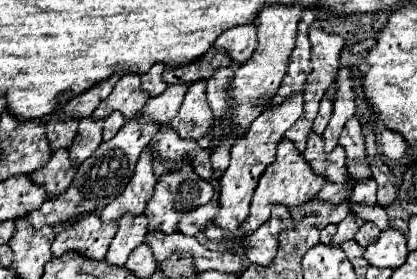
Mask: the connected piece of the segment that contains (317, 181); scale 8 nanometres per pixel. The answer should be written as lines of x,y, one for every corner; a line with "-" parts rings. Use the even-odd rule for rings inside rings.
283,138
277,144
277,158
275,158
275,162
267,166
267,170
261,174
261,178
257,182
257,188
255,188
255,194
253,194
253,200
251,200
251,214
245,220
243,230
245,232
257,230
269,218
269,210
275,204
285,204
287,208
291,208
291,206
299,206
299,204
307,202
317,190
321,190
321,186
325,182
327,182
327,178
319,176
319,174
315,174
311,170
307,160
297,152
295,144
291,144
291,140
287,140
287,138

